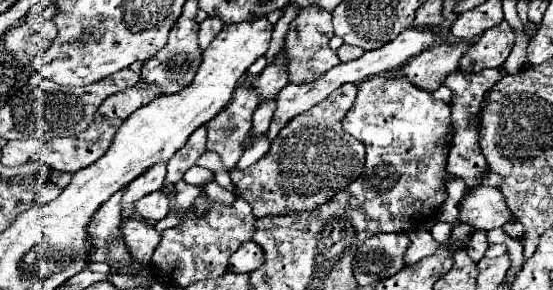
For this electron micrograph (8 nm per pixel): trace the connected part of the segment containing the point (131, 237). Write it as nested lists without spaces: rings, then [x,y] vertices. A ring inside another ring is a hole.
[[[136,218],[124,220],[122,222],[122,232],[124,232],[124,240],[126,240],[126,246],[132,254],[132,258],[136,258],[144,266],[148,266],[160,238],[162,238],[160,232],[152,224],[140,222]]]

